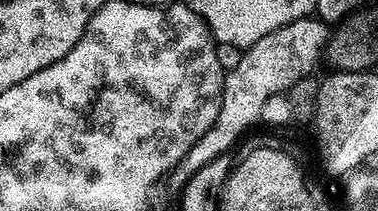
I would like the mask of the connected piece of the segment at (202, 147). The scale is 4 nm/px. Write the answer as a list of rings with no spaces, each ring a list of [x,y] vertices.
[[[307,17],[297,19],[272,33],[268,37],[260,37],[251,47],[245,48],[237,56],[235,65],[225,72],[222,81],[222,104],[220,113],[216,113],[216,121],[184,153],[184,157],[168,176],[168,184],[175,193],[181,192],[186,182],[189,181],[198,169],[208,165],[216,157],[227,154],[229,148],[249,129],[253,123],[257,124],[261,117],[261,109],[264,101],[272,94],[286,93],[296,81],[306,76],[315,74],[314,66],[318,63],[318,58],[327,54],[327,44],[331,38],[331,28],[317,17]]]

